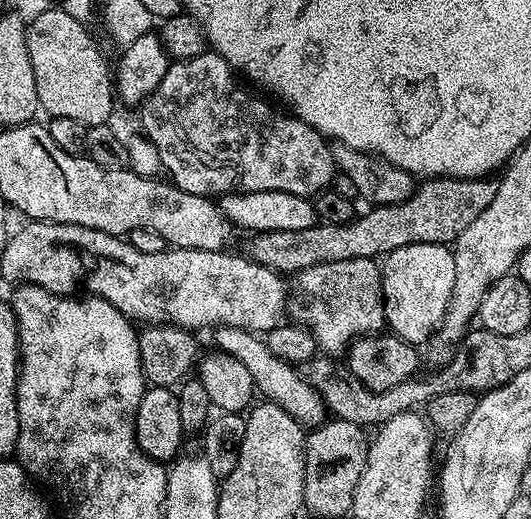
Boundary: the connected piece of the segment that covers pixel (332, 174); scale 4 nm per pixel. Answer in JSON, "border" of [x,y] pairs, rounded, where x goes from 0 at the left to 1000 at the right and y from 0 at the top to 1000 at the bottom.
{"border":[[[388,100],[354,112],[343,119],[331,116],[320,118],[315,131],[315,146],[299,158],[299,170],[264,206],[266,243],[269,258],[292,277],[292,285],[307,299],[309,310],[326,322],[320,324],[316,341],[322,351],[341,360],[345,370],[380,374],[392,378],[422,378],[426,374],[463,374],[465,370],[548,370],[565,382],[588,383],[608,366],[618,366],[629,356],[631,345],[638,333],[631,308],[627,306],[627,281],[605,260],[593,247],[586,247],[569,227],[559,225],[550,216],[539,216],[535,210],[514,212],[512,195],[497,197],[490,189],[490,179],[475,181],[469,173],[460,173],[452,166],[448,145],[439,127],[412,102]]]}

